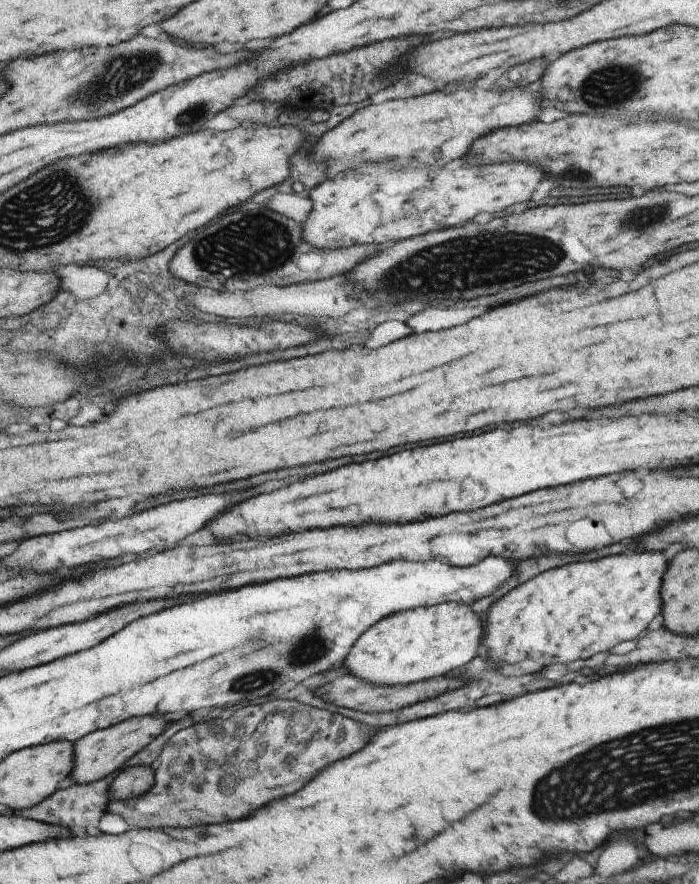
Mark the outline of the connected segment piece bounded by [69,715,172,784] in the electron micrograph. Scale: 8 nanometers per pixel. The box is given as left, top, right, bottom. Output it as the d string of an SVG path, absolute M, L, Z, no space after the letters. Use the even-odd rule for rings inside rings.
M145 716L145 718L131 718L117 726L111 726L107 730L99 730L93 734L87 734L85 738L73 743L74 765L69 777L73 777L79 784L90 783L105 778L111 773L117 773L127 765L137 751L147 746L156 736L163 733L172 721L161 716Z

